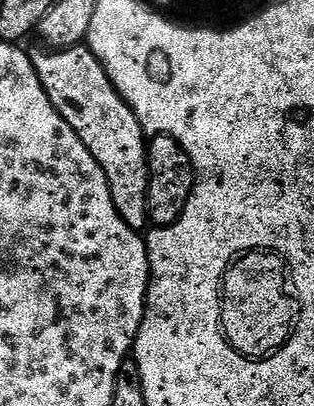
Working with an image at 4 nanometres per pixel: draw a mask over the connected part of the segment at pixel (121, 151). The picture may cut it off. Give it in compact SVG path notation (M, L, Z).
M39 45L36 51L30 52L33 69L37 69L37 77L41 77L41 85L45 85L45 93L49 93L49 101L73 125L77 137L93 153L97 165L105 173L109 181L109 189L113 197L113 205L117 205L117 213L137 232L146 232L149 227L147 218L147 144L139 118L133 109L117 93L113 81L109 81L107 71L97 61L90 47L80 45L64 51L53 51Z

